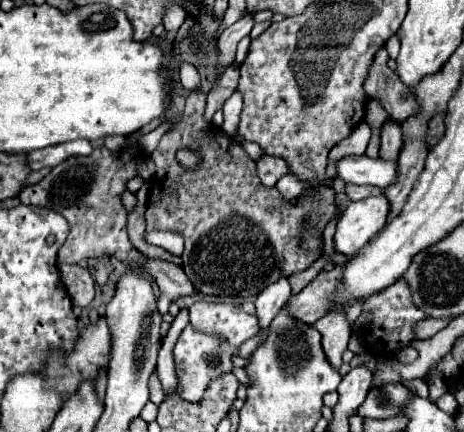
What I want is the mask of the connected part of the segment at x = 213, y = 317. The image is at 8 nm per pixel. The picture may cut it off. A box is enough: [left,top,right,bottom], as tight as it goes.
[190,301,260,347]

